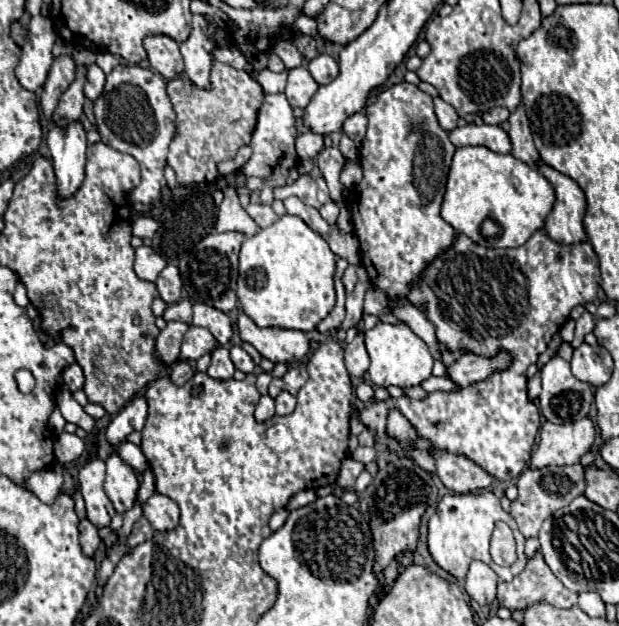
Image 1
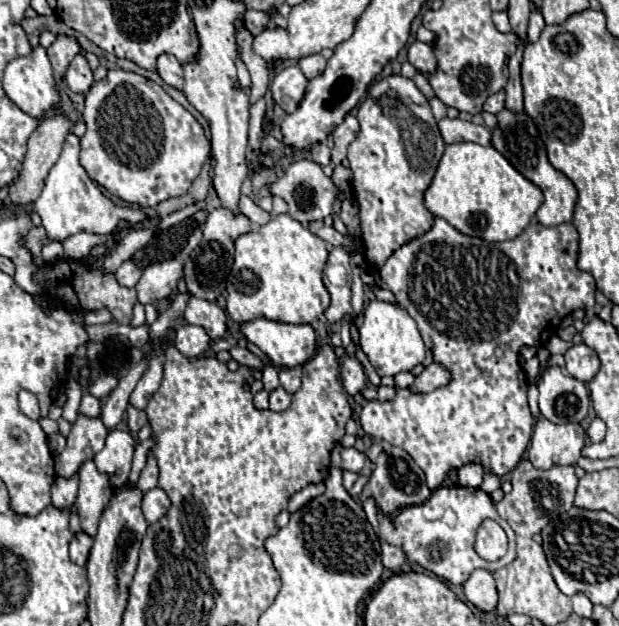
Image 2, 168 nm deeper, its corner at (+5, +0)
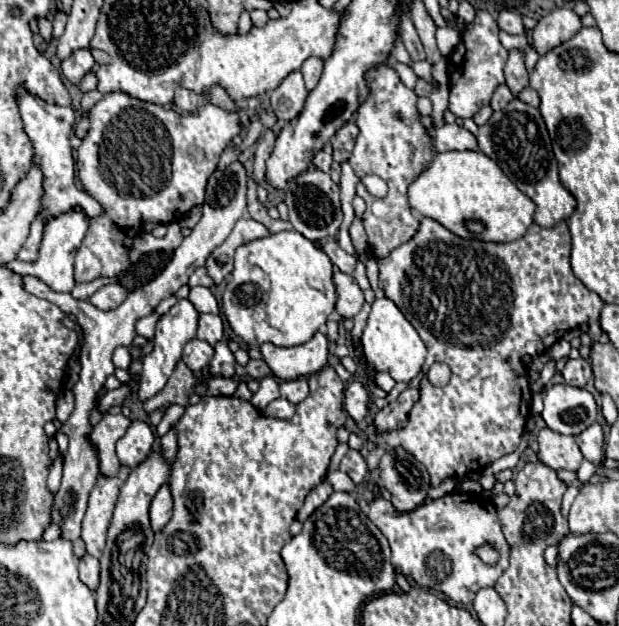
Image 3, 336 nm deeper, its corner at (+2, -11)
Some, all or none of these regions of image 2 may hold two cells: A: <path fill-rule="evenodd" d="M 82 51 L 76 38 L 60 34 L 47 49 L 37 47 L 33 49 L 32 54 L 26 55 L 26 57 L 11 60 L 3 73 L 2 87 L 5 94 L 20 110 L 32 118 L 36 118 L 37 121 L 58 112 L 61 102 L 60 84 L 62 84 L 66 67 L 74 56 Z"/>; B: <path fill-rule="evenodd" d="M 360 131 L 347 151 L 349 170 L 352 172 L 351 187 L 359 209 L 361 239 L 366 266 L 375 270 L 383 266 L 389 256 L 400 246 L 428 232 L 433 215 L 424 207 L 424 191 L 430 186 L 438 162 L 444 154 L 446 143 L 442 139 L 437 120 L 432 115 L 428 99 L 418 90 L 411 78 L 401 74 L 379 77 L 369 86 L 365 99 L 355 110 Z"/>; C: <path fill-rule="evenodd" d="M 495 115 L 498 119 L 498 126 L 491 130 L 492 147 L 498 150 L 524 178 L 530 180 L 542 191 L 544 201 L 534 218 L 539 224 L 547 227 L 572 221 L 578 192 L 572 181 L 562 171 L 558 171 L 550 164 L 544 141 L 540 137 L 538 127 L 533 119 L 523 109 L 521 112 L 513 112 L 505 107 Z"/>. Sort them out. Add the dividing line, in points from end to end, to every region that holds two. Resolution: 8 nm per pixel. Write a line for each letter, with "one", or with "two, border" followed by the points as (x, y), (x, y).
A: two, border (46, 49), (53, 76), (59, 84)
B: one
C: one

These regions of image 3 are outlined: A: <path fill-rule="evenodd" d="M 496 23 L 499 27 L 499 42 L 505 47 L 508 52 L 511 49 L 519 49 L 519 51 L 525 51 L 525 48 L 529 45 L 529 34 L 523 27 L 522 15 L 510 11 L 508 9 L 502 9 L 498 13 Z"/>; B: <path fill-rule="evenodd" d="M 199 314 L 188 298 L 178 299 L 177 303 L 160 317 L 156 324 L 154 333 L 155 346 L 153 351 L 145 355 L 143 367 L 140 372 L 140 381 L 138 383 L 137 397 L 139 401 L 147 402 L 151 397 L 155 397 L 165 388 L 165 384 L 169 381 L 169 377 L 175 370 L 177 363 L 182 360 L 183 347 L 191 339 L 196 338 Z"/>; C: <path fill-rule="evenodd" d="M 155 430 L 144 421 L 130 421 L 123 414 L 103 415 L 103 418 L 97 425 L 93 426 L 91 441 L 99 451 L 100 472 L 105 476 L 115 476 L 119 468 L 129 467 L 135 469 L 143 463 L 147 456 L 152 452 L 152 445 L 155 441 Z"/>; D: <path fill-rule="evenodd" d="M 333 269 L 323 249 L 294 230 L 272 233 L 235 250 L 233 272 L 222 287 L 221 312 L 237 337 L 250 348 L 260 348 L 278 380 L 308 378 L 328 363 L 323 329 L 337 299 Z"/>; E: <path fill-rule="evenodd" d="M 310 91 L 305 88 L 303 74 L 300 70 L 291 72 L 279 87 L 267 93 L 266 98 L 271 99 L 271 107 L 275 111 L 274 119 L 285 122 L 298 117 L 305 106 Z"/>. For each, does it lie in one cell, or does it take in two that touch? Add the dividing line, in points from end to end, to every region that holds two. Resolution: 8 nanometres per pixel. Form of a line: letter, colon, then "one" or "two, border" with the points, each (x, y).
A: two, border (499, 30), (505, 30), (511, 34), (525, 32)
B: one
C: two, border (131, 422), (115, 444), (115, 457), (122, 465)
D: two, border (322, 329), (300, 344), (277, 346), (268, 341), (263, 342), (260, 347)
E: one

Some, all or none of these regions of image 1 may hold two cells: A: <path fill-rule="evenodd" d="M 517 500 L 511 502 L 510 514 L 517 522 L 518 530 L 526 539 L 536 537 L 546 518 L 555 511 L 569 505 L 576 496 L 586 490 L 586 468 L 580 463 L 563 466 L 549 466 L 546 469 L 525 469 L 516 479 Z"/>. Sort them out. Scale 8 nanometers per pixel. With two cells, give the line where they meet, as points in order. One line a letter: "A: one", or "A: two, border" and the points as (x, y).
A: one

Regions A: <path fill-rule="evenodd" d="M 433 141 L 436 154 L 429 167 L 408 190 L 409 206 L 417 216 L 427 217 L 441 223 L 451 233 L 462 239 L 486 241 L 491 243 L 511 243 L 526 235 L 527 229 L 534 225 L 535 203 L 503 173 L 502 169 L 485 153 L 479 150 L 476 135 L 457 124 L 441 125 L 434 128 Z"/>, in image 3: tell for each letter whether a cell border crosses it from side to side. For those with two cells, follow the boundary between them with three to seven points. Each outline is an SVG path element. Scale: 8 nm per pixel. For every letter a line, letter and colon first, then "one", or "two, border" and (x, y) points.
A: two, border (478, 150), (453, 149), (436, 152)

